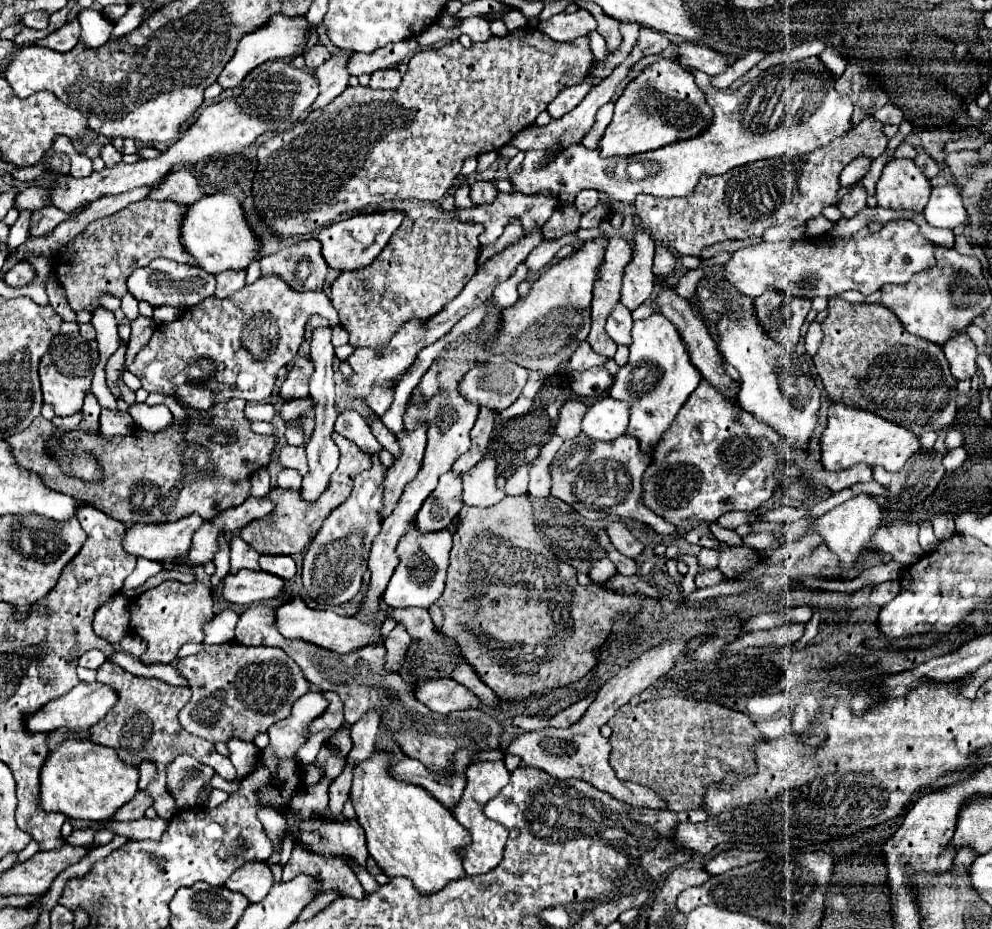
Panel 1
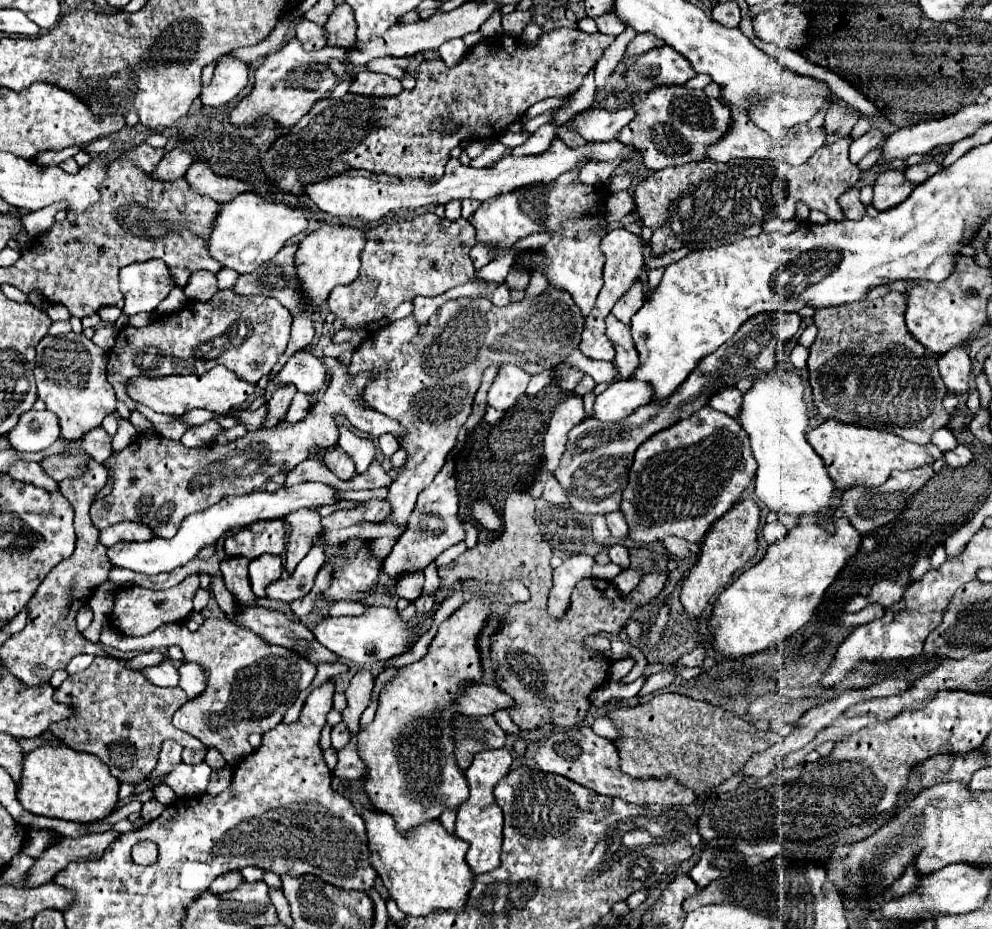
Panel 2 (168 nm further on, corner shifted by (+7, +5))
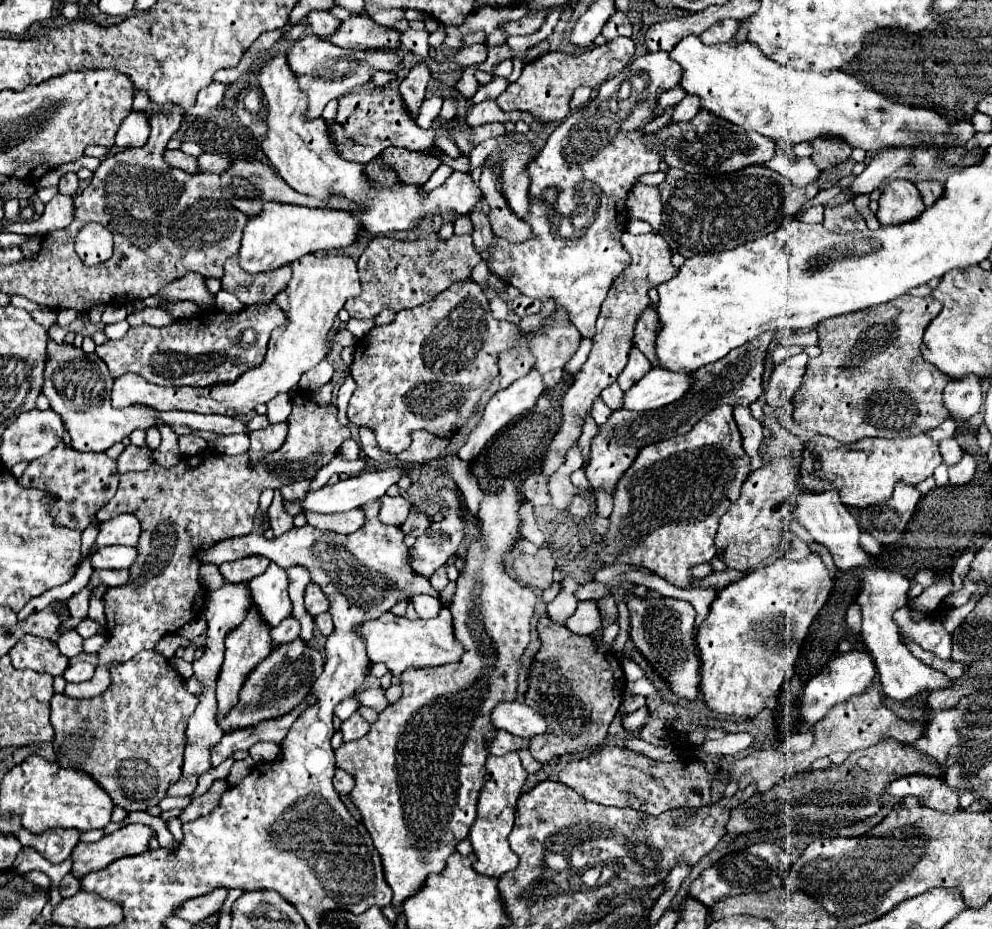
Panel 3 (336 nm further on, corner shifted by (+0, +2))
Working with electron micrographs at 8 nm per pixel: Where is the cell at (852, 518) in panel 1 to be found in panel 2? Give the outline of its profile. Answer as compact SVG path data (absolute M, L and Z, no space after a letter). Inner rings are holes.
M813 517L809 519L799 519L797 527L787 531L787 535L769 545L765 557L755 563L753 567L745 569L715 601L713 605L713 613L709 617L709 633L711 633L711 647L725 655L725 657L745 657L745 655L755 655L761 653L769 647L775 647L779 643L789 641L805 623L809 623L809 619L813 617L817 605L821 603L827 587L835 581L835 577L839 575L839 571L843 569L845 561L857 553L863 537L859 535L857 529L853 529L853 525L841 517L835 517L835 533L827 533L821 525L817 525L817 521Z

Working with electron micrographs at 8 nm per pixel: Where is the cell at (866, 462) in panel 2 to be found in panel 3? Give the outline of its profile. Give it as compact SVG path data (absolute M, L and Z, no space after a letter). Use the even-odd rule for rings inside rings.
M816 436L810 438L806 442L806 450L804 450L804 462L802 462L802 478L800 484L804 484L810 490L838 490L840 498L846 506L856 506L856 508L866 508L872 504L880 504L884 500L888 500L892 496L894 484L898 480L904 480L908 484L918 484L924 478L932 476L934 468L942 462L938 444L930 438L930 436L920 436L920 438L896 438L896 440L888 440L888 438L862 438L860 442L854 444L840 444L834 438L828 436Z

